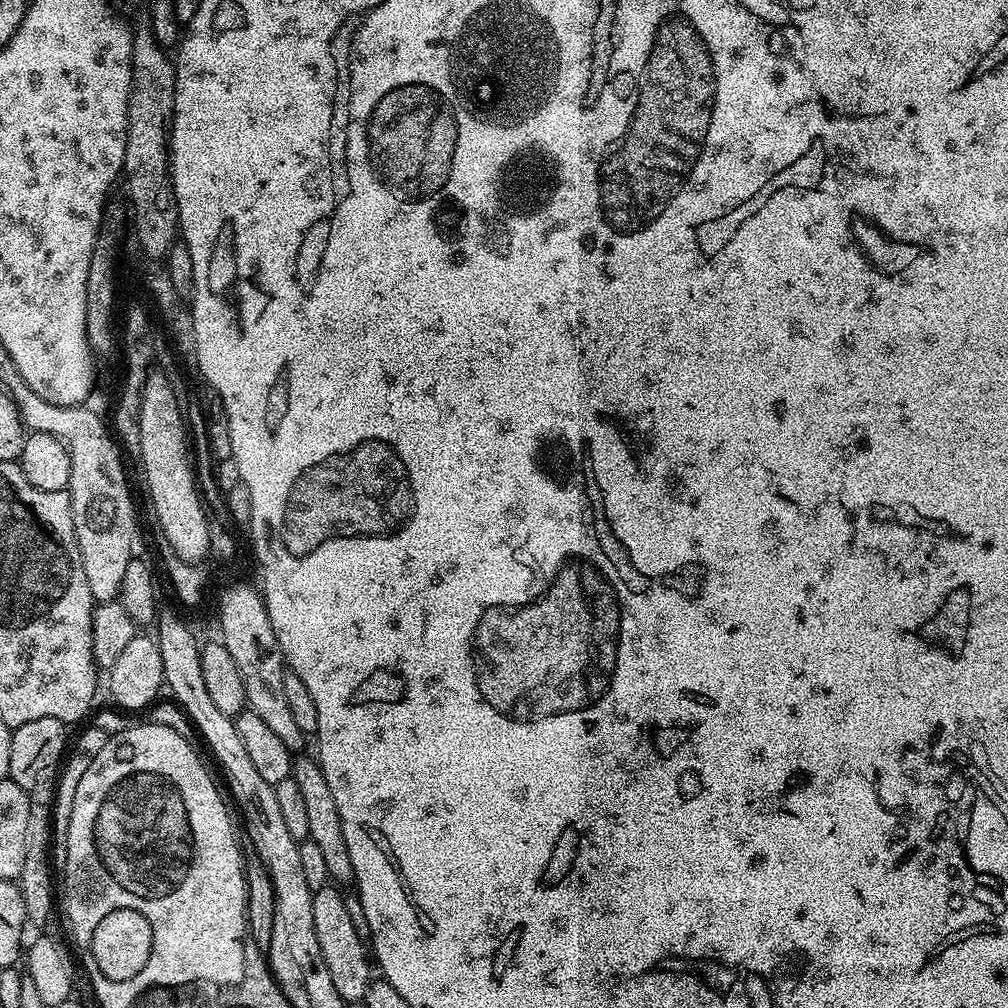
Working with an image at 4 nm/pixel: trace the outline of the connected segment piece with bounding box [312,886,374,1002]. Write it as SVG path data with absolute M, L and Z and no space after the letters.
M327 886L313 892L314 934L318 934L318 946L322 950L326 970L330 970L330 979L334 981L334 990L338 990L338 994L346 1002L352 1002L352 1000L360 1002L364 999L374 972L372 973L368 969L370 958L365 939L360 937L358 930L354 930L354 922L350 922L350 914L346 910L344 898L345 893L336 886Z

